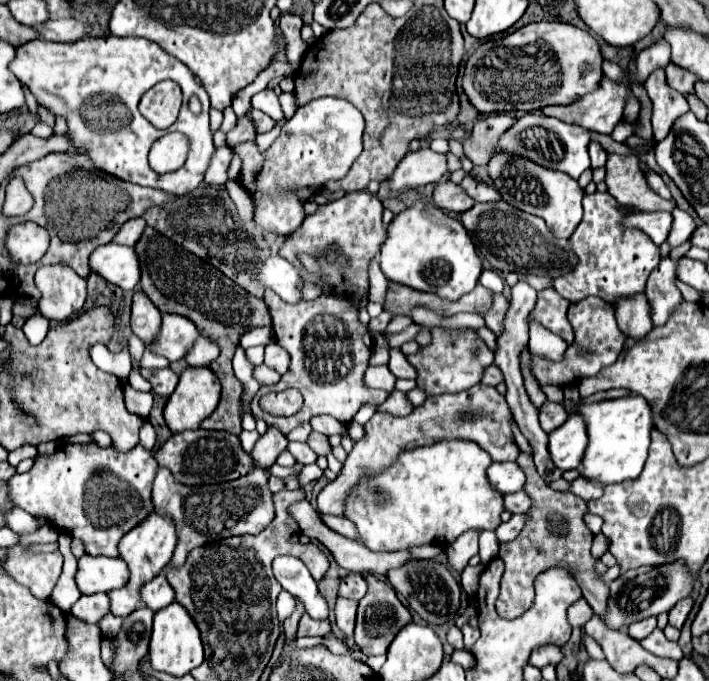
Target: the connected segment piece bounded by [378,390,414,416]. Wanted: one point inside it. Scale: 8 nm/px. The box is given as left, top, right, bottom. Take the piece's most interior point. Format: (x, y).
(397, 404)

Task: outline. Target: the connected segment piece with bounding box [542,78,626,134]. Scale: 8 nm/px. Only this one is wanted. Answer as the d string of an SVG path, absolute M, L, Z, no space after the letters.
M604 78L600 88L574 104L568 106L546 106L542 112L546 116L560 118L582 128L610 134L614 126L622 120L622 110L626 104L626 88L622 84Z

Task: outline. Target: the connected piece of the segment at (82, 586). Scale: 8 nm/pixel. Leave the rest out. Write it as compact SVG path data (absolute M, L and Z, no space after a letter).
M84 554L78 560L76 584L82 594L110 592L128 582L128 566L120 558L92 558Z

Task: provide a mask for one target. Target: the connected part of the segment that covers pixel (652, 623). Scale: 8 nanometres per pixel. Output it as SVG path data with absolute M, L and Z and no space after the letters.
M652 616L652 618L648 618L648 620L640 620L640 622L636 622L636 624L630 624L630 626L628 626L628 634L630 634L634 640L642 640L642 638L646 638L654 628L656 628L656 618Z

